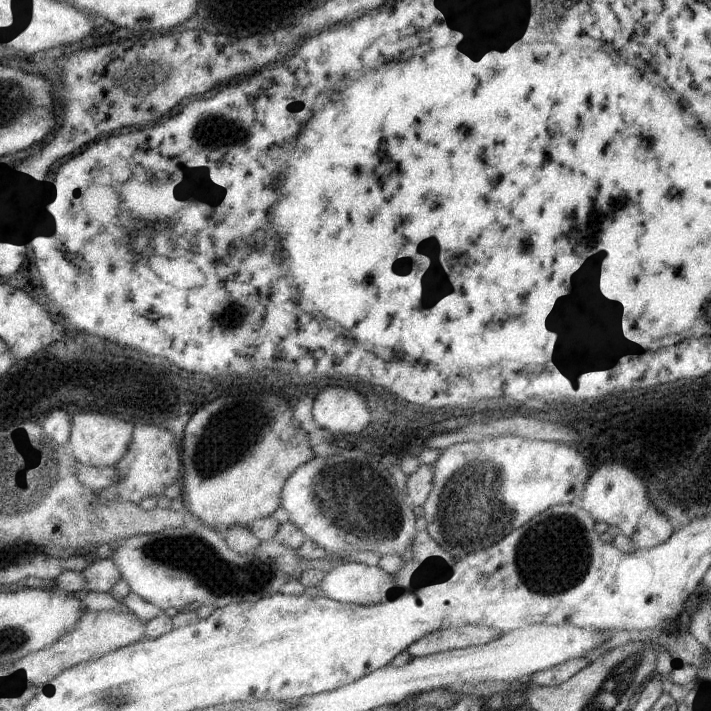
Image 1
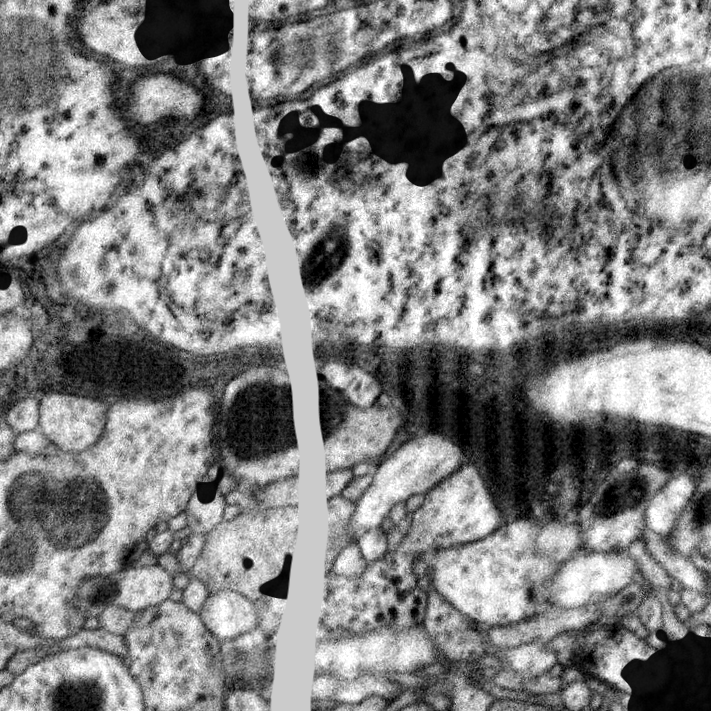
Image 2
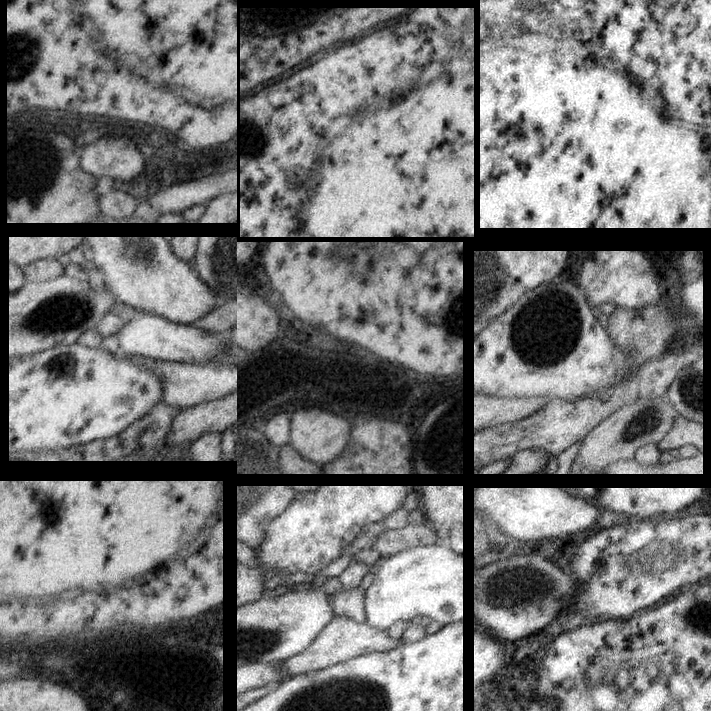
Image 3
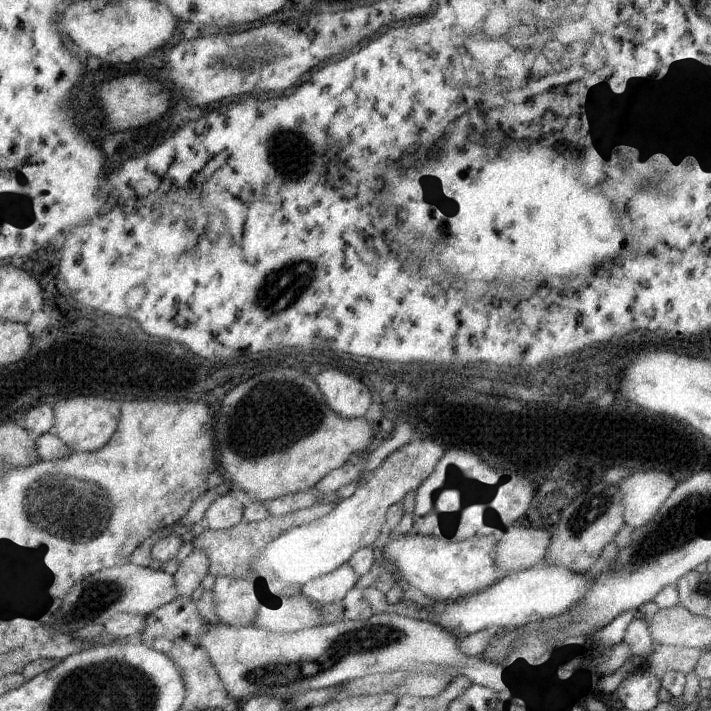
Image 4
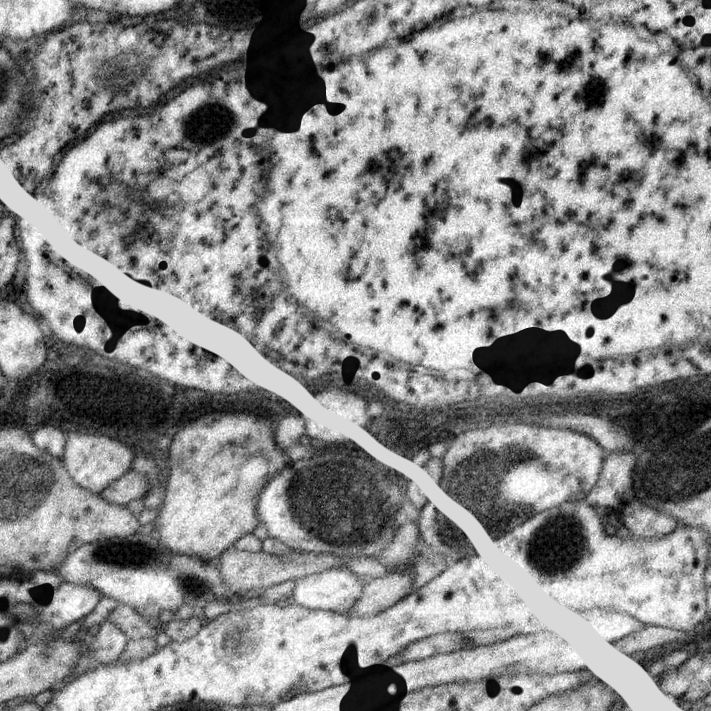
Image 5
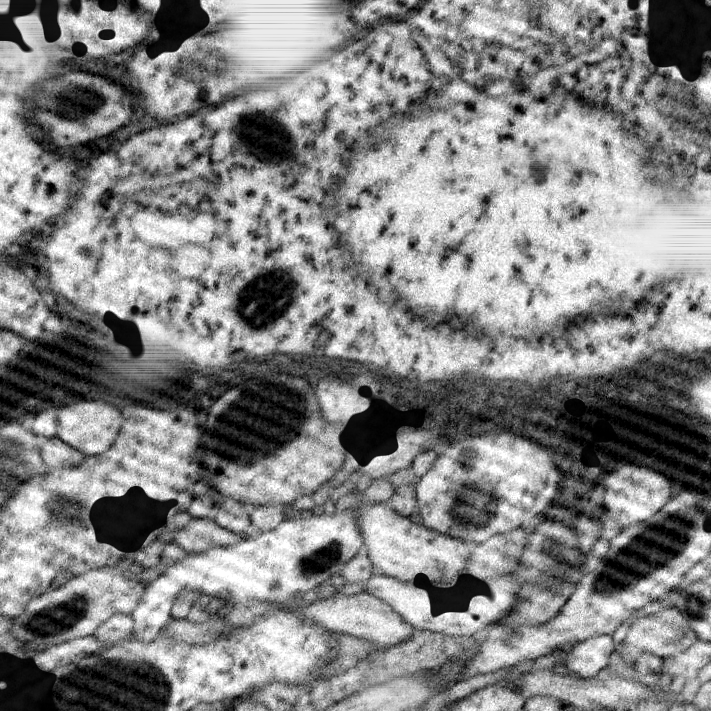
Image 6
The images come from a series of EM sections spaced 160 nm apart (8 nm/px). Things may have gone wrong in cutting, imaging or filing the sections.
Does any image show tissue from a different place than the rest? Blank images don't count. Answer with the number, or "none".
none

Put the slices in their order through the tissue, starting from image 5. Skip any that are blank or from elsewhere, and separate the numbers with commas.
5, 1, 3, 6, 4, 2

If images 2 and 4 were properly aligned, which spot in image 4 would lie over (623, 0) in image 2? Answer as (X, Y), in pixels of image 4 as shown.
(605, 1)

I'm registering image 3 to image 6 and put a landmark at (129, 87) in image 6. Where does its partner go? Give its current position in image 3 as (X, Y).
(603, 575)

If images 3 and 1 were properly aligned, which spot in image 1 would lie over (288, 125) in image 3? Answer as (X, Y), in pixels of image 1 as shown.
(285, 118)

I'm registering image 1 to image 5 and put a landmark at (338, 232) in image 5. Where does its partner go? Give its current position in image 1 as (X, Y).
(329, 243)

